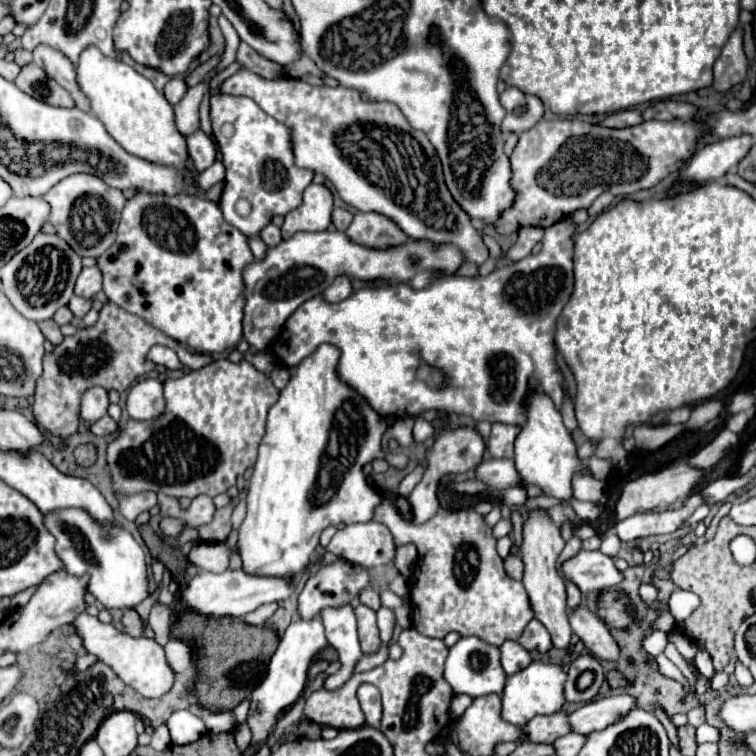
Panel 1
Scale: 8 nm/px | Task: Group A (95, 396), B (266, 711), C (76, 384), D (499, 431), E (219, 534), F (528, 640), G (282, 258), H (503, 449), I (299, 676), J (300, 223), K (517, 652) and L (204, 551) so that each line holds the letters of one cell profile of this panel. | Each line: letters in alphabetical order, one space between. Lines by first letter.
A
B I
C
D H
E
F
G
J
K
L

